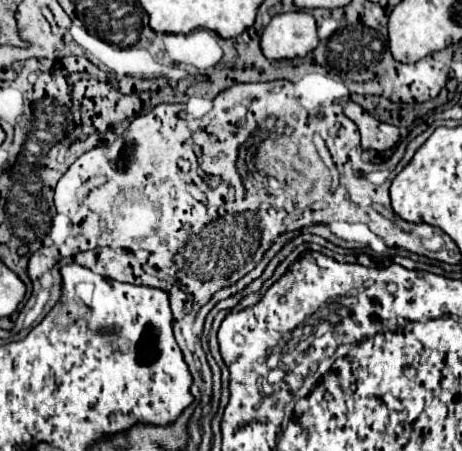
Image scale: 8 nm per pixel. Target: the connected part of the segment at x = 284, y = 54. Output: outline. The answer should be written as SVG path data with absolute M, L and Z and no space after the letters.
M302 10L276 14L264 28L260 46L264 56L270 60L306 56L318 46L316 20L312 14Z

